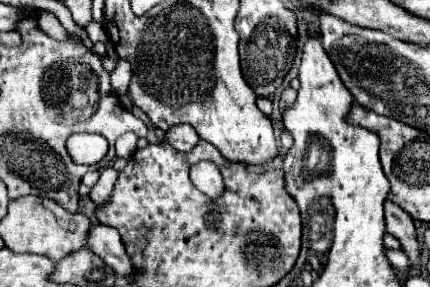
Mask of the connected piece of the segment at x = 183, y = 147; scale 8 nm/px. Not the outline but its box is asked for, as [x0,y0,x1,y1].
[166,125,200,151]

